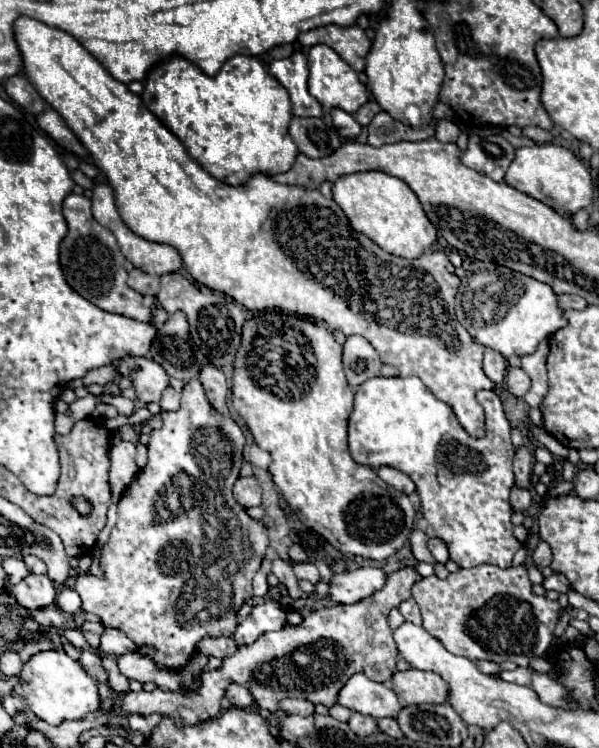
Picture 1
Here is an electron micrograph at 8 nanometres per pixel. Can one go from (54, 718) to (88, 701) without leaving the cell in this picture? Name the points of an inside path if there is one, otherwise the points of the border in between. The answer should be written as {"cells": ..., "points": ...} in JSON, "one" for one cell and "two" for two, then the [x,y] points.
{"cells":"one","points":[[70,703]]}

